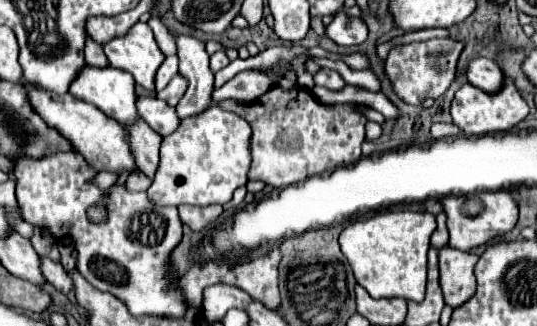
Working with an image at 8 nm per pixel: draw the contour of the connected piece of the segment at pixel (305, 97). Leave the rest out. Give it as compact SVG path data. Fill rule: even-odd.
M273 85L267 93L251 103L237 103L235 99L219 101L219 107L231 113L237 113L251 125L251 169L249 179L263 181L273 189L285 189L287 185L303 183L313 175L333 171L337 167L349 167L361 159L361 143L365 141L365 115L357 103L323 103L305 87L293 87L285 91L281 85Z

